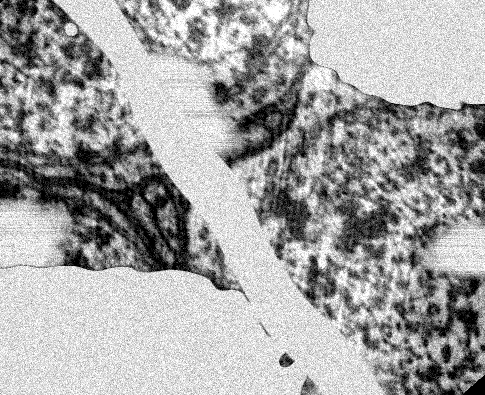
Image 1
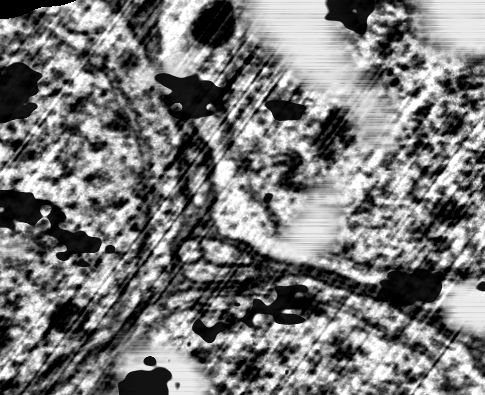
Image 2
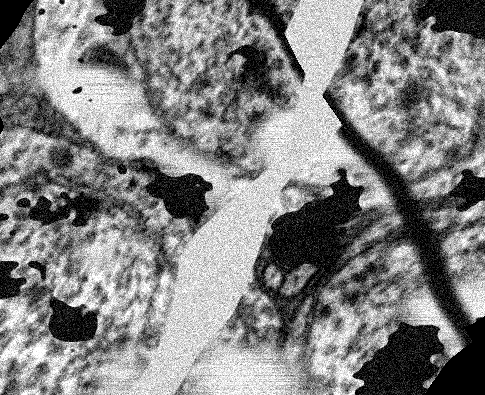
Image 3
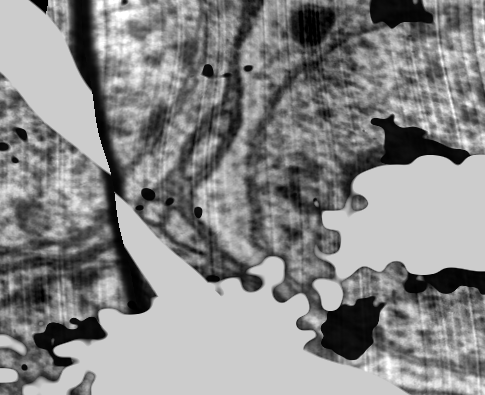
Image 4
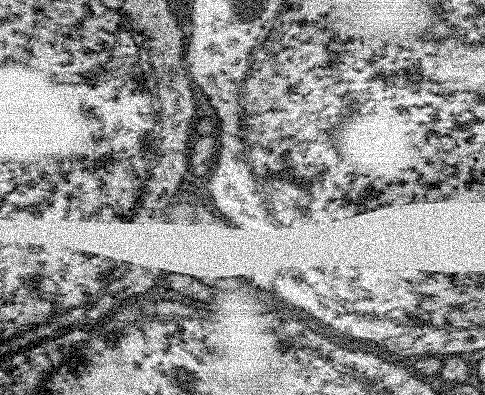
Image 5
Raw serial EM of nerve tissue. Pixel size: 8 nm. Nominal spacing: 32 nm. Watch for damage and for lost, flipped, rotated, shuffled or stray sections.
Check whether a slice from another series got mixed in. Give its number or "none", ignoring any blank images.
none

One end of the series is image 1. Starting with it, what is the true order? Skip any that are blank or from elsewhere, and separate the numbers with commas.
1, 5, 4, 2, 3

